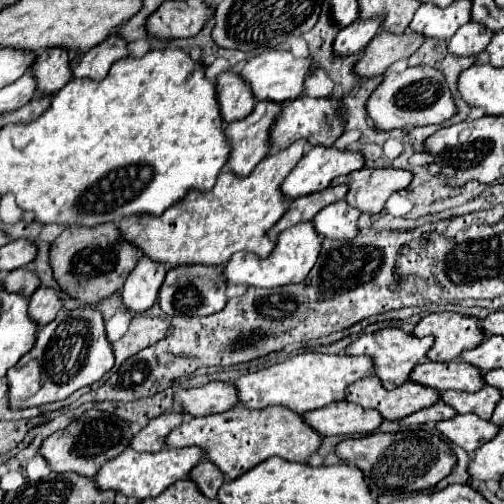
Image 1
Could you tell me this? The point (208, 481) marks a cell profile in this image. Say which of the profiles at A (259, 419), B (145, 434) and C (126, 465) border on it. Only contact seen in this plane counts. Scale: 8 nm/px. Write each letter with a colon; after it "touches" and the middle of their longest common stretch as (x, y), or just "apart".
A: touches (216, 467)
B: apart
C: touches (193, 466)

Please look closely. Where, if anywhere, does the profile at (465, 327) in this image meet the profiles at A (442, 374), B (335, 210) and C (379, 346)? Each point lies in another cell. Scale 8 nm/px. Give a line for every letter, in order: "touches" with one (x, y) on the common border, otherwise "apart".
A: touches (441, 361)
B: apart
C: touches (422, 337)

